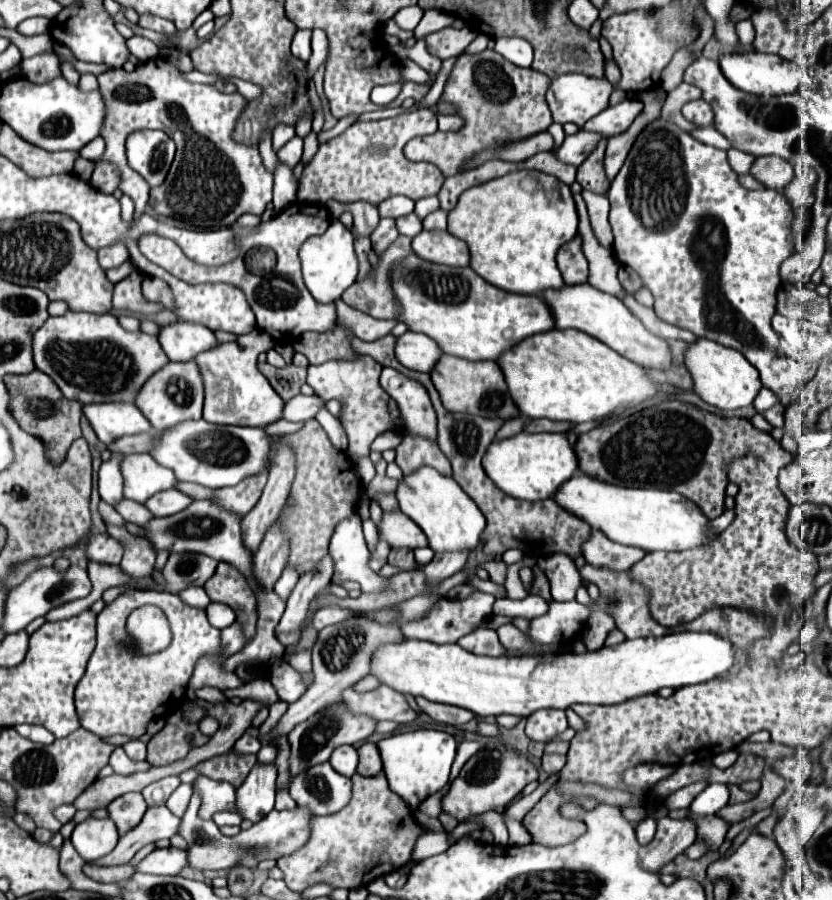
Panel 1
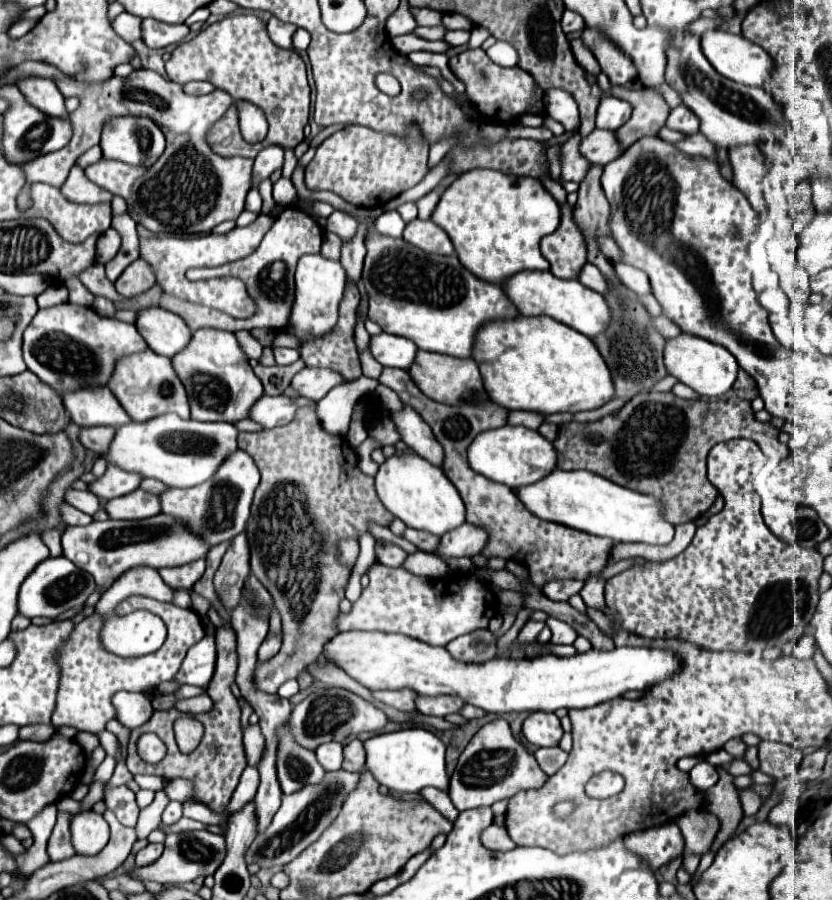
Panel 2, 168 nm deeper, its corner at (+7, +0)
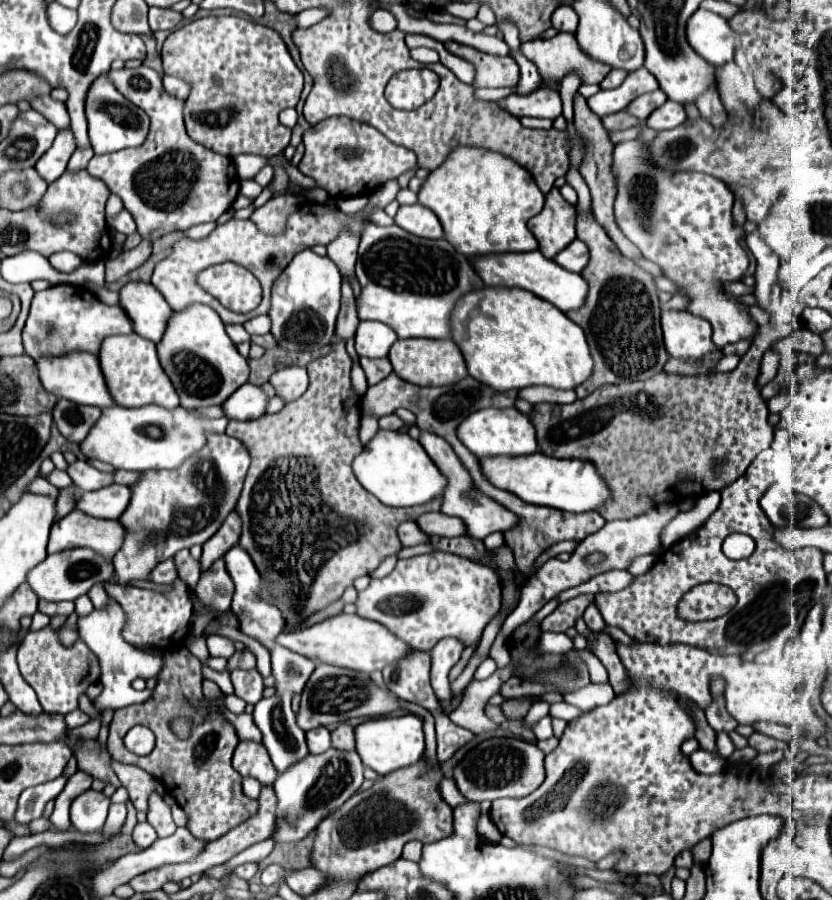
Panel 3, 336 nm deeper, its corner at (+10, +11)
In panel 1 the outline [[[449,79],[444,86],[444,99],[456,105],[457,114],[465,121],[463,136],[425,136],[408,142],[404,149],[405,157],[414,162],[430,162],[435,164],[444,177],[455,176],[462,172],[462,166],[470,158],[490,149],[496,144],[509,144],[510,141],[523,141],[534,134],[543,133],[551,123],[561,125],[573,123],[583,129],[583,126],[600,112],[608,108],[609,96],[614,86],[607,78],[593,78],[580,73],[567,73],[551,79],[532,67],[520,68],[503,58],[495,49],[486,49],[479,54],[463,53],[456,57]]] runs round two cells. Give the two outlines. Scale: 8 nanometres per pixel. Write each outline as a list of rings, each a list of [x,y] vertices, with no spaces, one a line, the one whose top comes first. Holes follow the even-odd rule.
[[[486,49],[479,54],[463,53],[456,57],[449,79],[444,86],[444,99],[456,105],[457,114],[465,121],[463,136],[425,136],[408,142],[404,149],[405,157],[414,162],[430,162],[435,164],[444,177],[455,176],[462,172],[462,166],[470,158],[490,149],[496,144],[509,144],[510,141],[523,141],[534,134],[543,133],[553,123],[552,114],[546,101],[546,93],[552,79],[532,67],[520,68],[503,58],[495,49]]]
[[[567,73],[552,79],[546,93],[546,101],[552,114],[553,123],[561,125],[573,123],[583,129],[583,126],[600,112],[608,108],[609,96],[614,86],[607,78],[593,78],[580,73]]]

